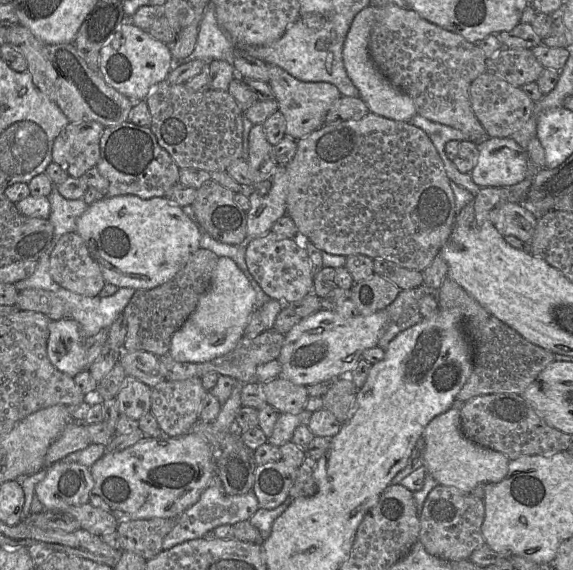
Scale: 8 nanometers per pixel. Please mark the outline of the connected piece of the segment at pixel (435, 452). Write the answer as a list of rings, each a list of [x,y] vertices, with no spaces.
[[[452,406],[434,417],[425,427],[423,438],[425,441],[423,467],[439,485],[470,493],[480,484],[502,481],[507,474],[510,461],[508,457],[472,442],[463,434],[458,407]]]

